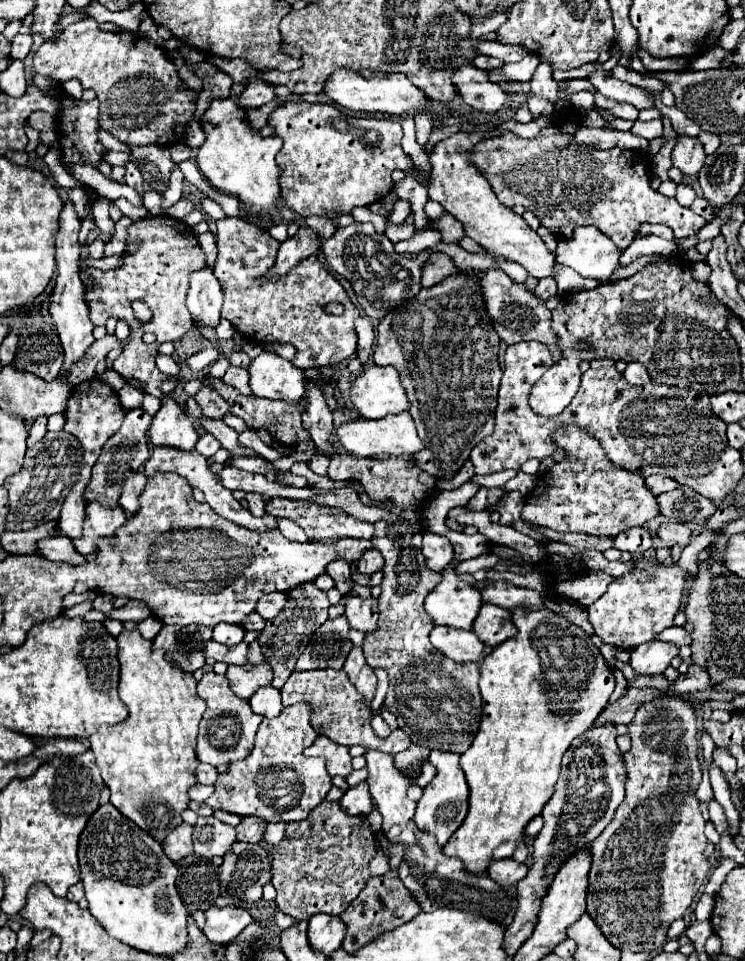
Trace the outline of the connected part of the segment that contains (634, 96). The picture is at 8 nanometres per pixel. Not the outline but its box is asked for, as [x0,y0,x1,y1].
[587,58,653,110]

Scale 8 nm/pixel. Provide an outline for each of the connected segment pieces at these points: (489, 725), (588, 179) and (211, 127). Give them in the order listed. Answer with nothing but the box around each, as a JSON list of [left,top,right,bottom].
[[443,606,615,874],[471,112,707,250],[197,96,281,220]]

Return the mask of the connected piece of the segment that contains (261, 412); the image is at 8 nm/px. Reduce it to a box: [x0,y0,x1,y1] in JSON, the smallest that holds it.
[211,380,307,446]

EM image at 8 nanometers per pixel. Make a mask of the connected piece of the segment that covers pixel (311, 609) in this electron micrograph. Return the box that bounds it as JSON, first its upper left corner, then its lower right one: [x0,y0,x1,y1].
[257,582,331,688]

